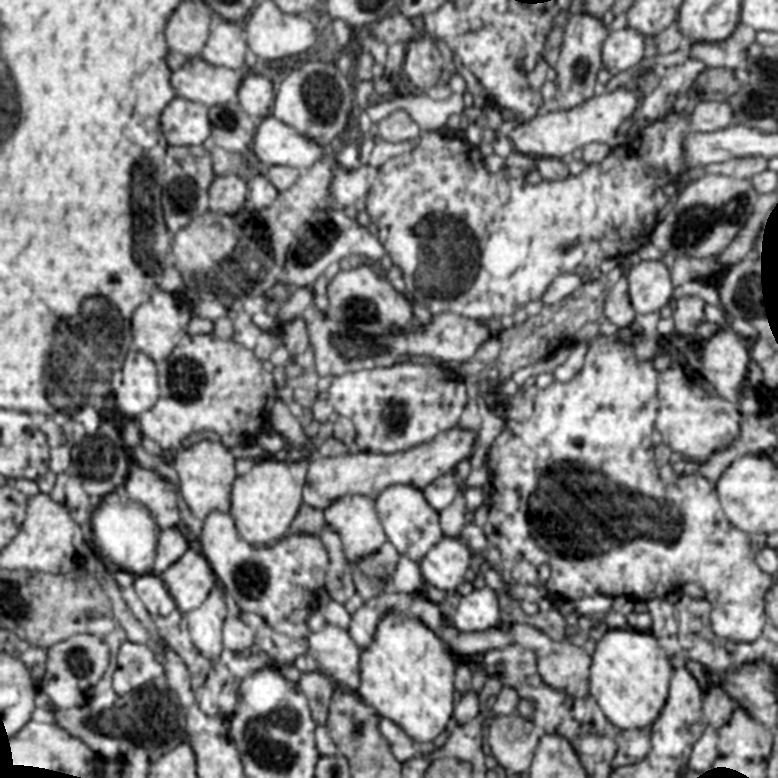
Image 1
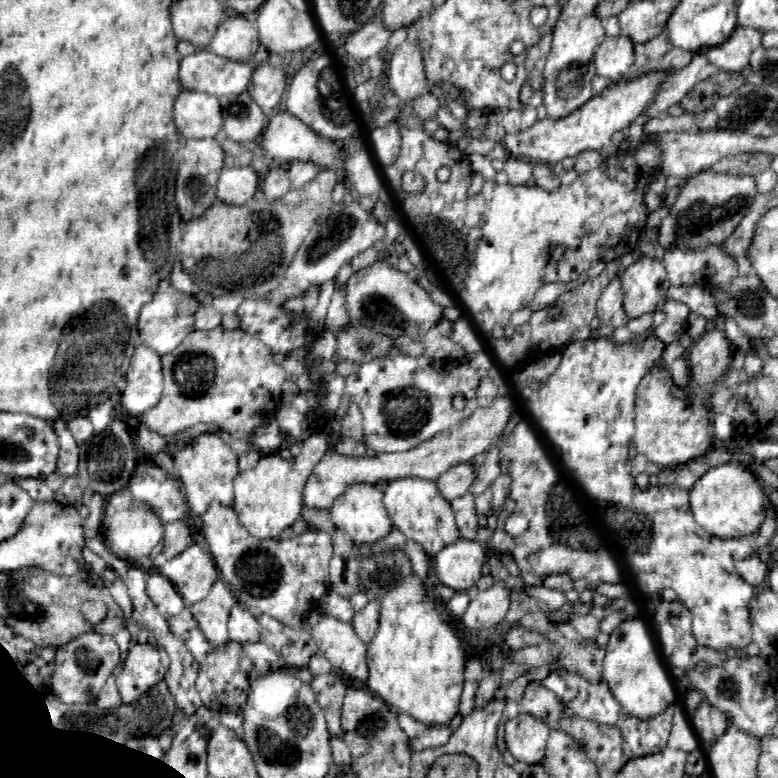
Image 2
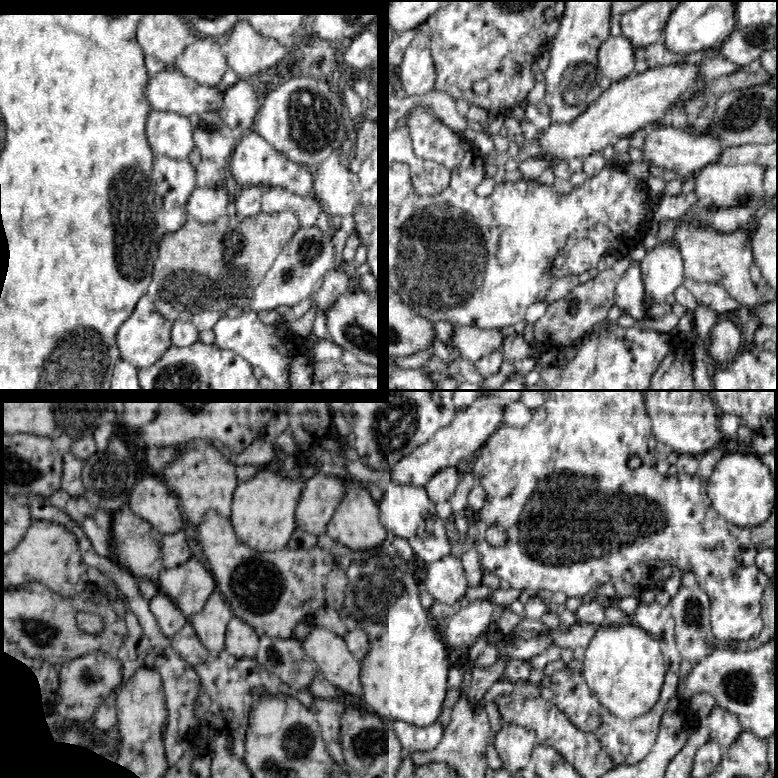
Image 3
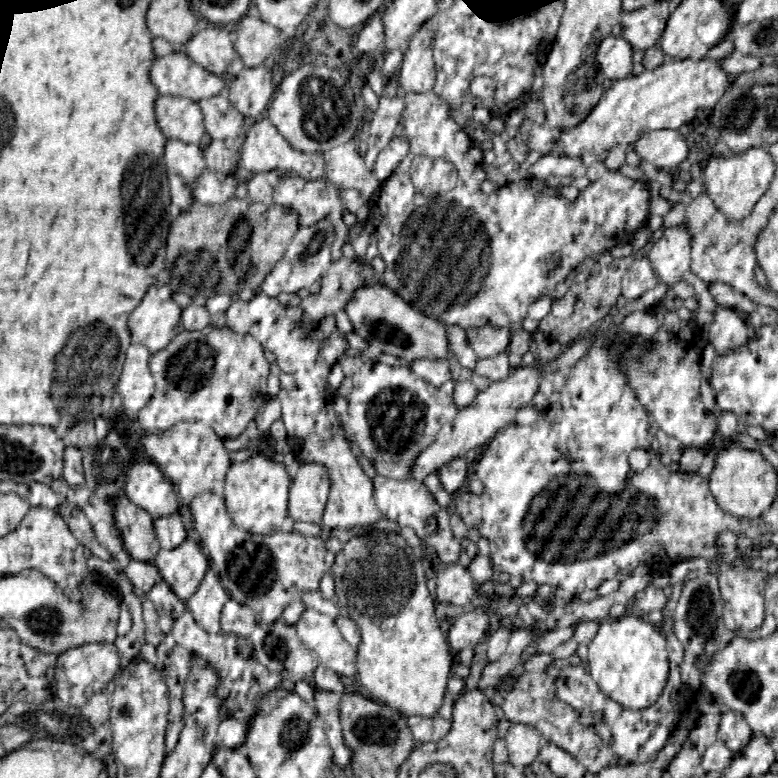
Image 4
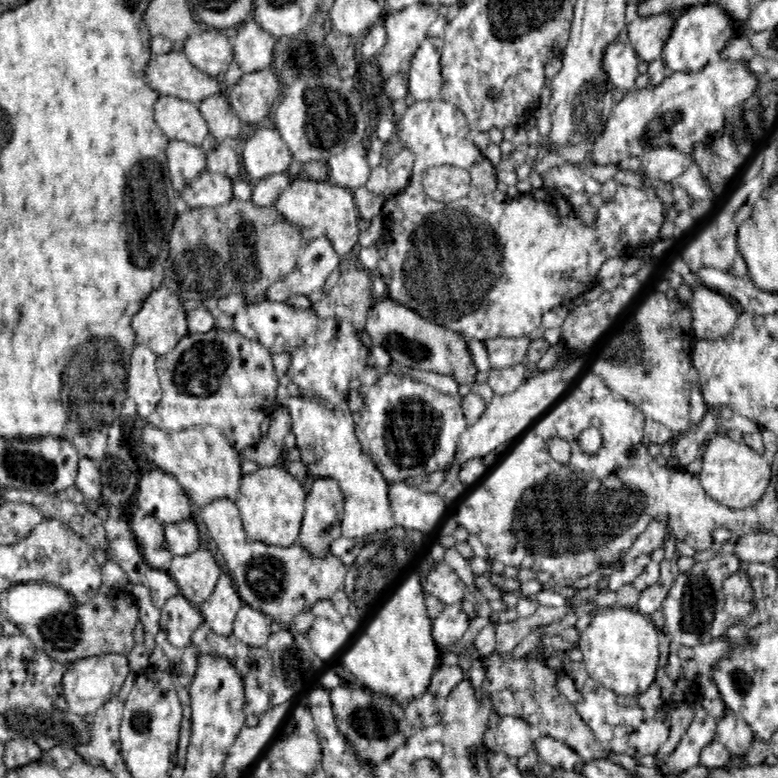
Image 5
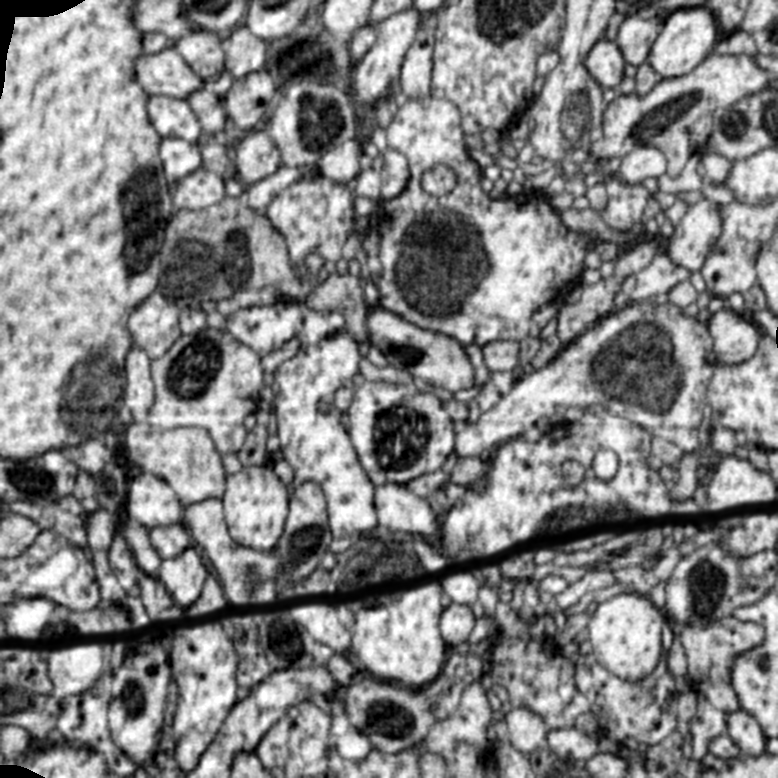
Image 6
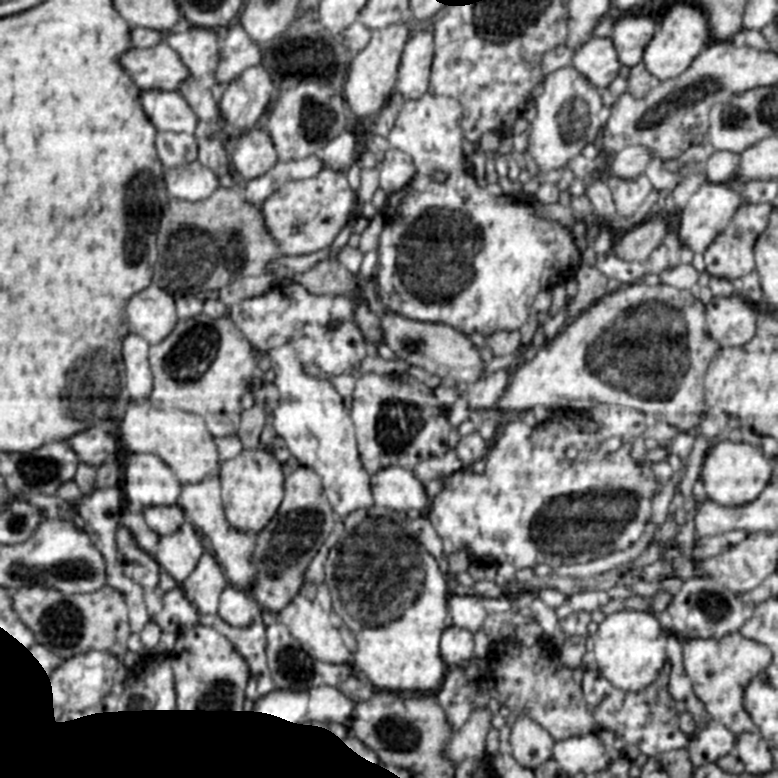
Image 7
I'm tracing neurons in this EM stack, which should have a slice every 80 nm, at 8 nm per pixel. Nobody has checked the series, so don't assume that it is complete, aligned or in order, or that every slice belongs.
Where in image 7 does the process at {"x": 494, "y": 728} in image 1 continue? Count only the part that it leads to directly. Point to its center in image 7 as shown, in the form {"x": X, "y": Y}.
{"x": 532, "y": 744}

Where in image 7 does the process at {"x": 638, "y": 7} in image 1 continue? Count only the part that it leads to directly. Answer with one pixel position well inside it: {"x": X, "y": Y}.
{"x": 631, "y": 37}

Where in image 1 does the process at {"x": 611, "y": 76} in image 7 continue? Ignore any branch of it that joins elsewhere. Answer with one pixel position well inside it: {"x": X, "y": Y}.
{"x": 623, "y": 49}

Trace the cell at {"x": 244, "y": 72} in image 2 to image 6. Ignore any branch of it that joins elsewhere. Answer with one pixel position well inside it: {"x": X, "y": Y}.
{"x": 164, "y": 72}

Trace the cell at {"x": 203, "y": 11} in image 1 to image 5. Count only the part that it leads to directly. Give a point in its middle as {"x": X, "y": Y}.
{"x": 169, "y": 15}

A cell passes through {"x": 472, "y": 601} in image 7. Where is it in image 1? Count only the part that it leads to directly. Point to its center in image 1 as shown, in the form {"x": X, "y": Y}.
{"x": 445, "y": 566}

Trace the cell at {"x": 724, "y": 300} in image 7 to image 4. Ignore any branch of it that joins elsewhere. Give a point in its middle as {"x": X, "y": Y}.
{"x": 728, "y": 332}

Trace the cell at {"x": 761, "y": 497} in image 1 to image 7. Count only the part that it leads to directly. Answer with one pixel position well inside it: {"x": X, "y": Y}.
{"x": 734, "y": 474}

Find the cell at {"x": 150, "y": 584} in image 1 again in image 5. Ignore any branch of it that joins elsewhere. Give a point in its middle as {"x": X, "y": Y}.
{"x": 181, "y": 621}

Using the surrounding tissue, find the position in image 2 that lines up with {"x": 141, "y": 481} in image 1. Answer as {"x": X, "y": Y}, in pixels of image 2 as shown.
{"x": 145, "y": 479}

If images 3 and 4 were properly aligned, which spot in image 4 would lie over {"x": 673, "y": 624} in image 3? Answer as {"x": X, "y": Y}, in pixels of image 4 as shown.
{"x": 678, "y": 621}

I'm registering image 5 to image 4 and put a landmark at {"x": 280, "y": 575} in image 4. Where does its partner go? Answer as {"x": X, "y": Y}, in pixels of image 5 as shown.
{"x": 296, "y": 587}

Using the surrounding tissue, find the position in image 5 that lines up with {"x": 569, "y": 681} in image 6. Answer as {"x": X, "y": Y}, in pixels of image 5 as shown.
{"x": 561, "y": 690}

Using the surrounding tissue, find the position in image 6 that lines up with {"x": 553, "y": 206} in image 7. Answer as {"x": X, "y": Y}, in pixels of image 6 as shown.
{"x": 554, "y": 214}

